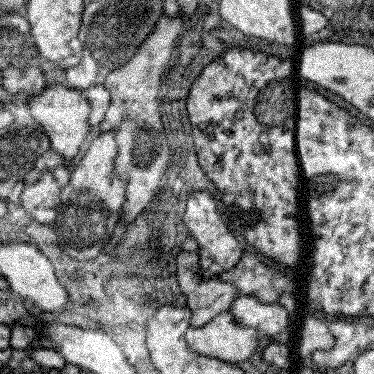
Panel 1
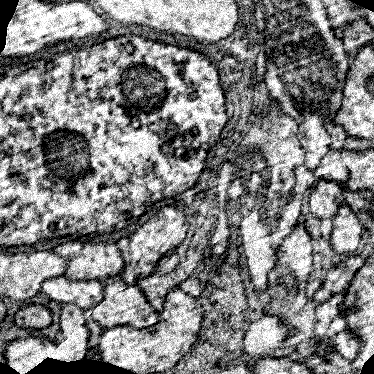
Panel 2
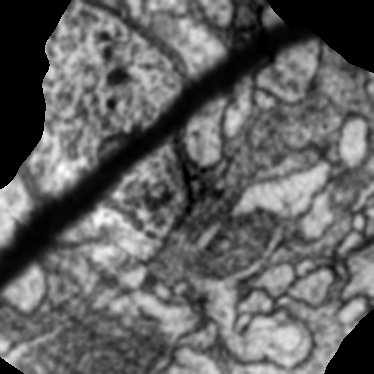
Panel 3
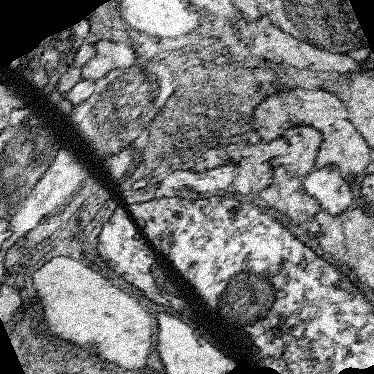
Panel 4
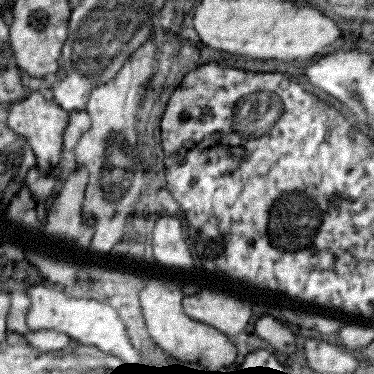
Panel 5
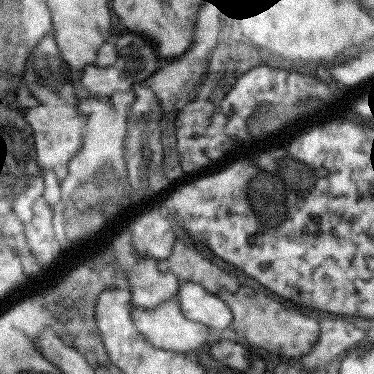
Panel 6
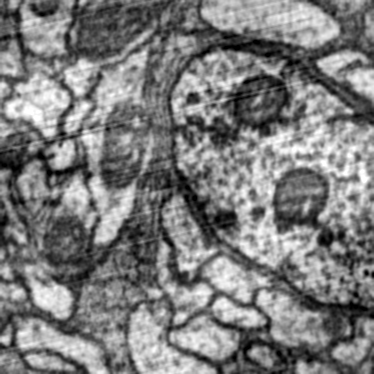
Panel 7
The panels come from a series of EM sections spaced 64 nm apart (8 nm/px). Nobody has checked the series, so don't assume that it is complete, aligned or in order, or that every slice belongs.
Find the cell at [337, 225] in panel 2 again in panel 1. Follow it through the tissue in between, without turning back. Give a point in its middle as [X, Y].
[39, 200]

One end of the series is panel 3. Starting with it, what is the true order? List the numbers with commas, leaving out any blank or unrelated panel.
3, 2, 7, 5, 1, 4, 6

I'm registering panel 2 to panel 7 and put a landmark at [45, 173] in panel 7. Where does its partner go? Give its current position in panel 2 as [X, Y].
[336, 224]

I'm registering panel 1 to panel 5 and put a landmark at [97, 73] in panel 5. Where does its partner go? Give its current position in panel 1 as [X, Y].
[112, 59]

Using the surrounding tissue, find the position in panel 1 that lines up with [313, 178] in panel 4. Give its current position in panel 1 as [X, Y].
[243, 304]

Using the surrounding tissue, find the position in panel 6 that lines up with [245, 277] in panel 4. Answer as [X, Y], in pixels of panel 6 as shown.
[246, 199]

